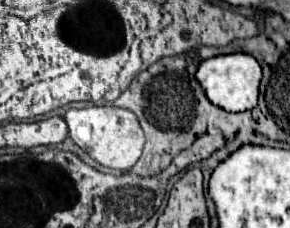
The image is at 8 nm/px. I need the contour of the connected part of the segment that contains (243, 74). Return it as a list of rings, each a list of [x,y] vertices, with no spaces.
[[[232,53],[232,55],[218,55],[212,59],[200,61],[196,77],[200,85],[204,87],[208,99],[224,111],[240,113],[240,111],[254,109],[258,103],[258,87],[262,79],[262,69],[260,69],[260,63],[252,55]]]

